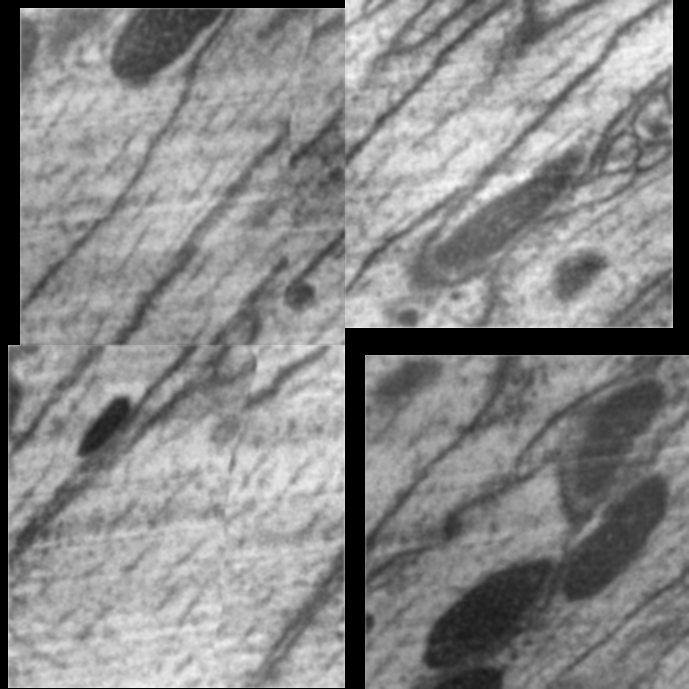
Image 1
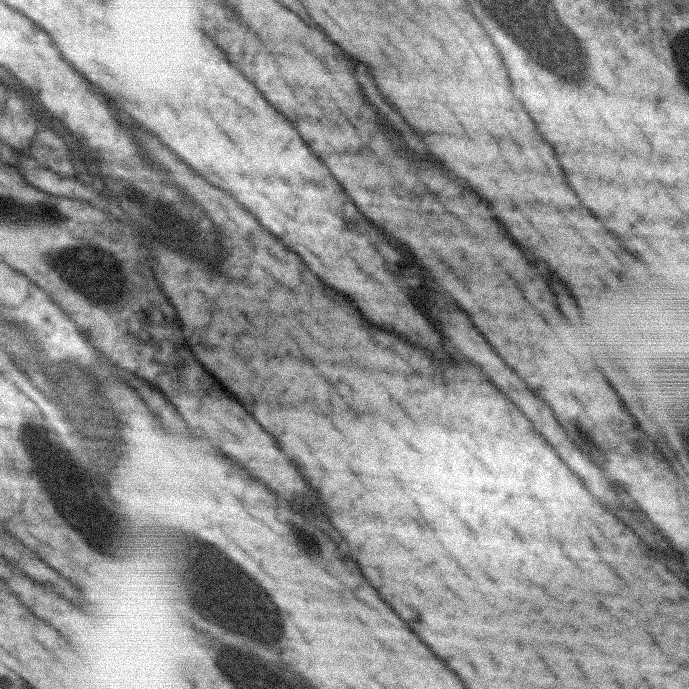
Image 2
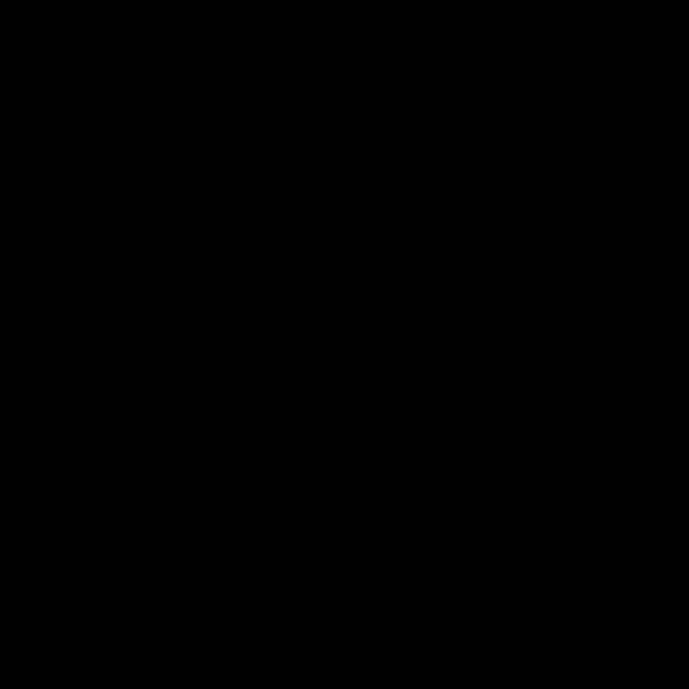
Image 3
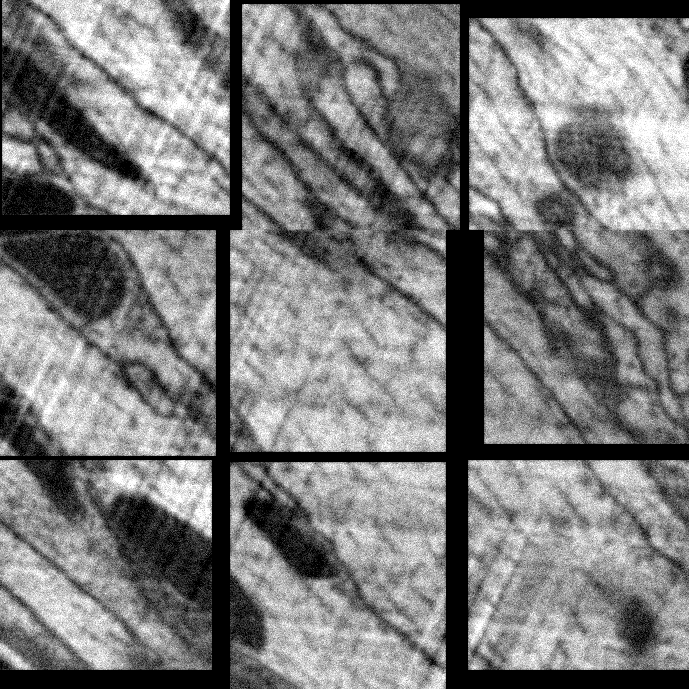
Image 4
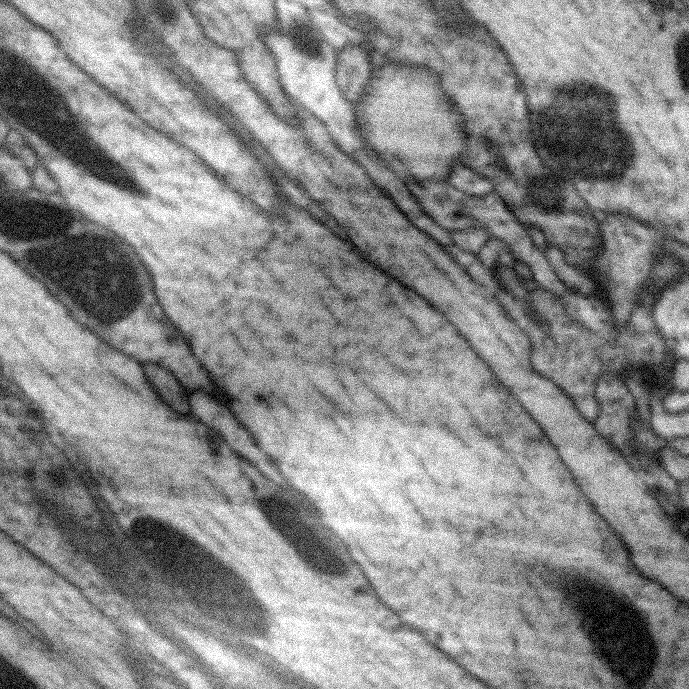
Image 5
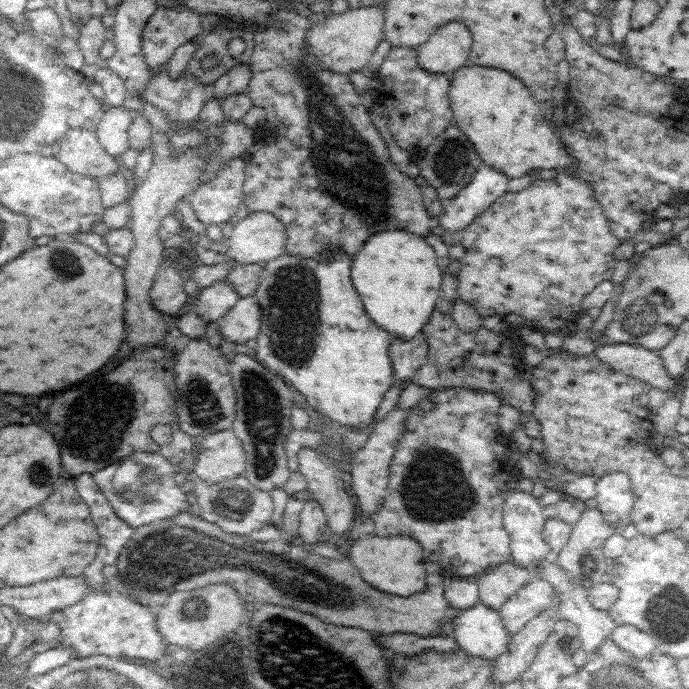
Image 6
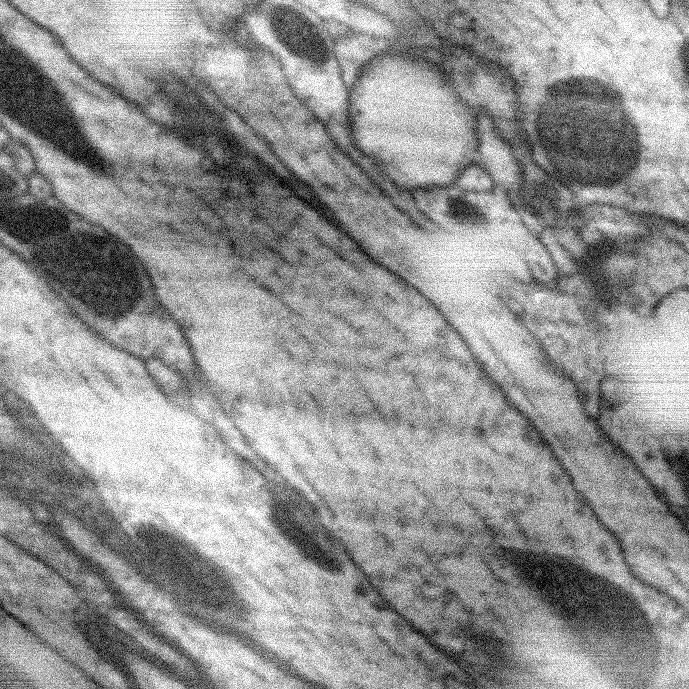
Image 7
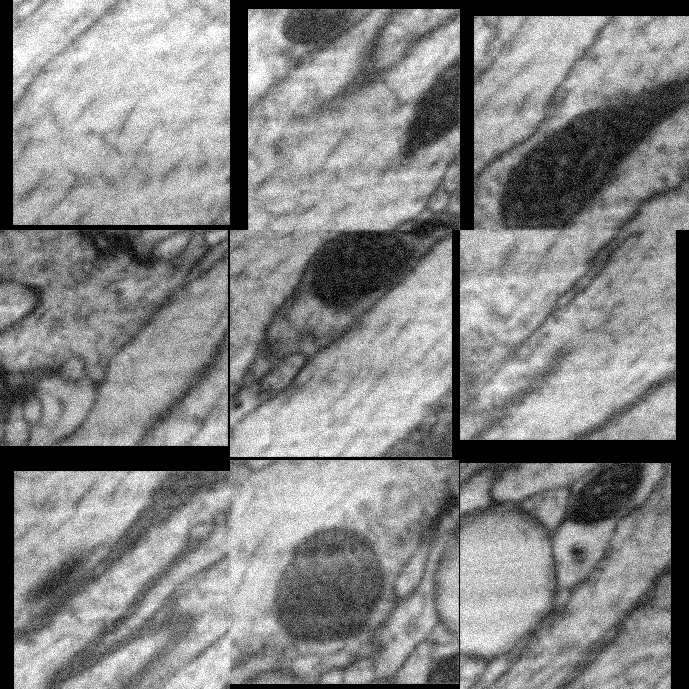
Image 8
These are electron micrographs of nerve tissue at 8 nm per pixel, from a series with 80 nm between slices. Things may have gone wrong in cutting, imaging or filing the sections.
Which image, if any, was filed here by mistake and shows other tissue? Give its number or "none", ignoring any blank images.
6

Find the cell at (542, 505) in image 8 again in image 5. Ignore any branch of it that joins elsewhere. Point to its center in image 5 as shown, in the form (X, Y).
(354, 66)

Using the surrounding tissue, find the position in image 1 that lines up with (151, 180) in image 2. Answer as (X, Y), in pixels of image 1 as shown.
(518, 181)

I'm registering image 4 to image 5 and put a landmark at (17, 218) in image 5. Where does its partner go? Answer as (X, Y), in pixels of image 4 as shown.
(18, 203)

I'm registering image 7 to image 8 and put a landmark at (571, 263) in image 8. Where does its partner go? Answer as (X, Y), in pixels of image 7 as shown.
(333, 513)

